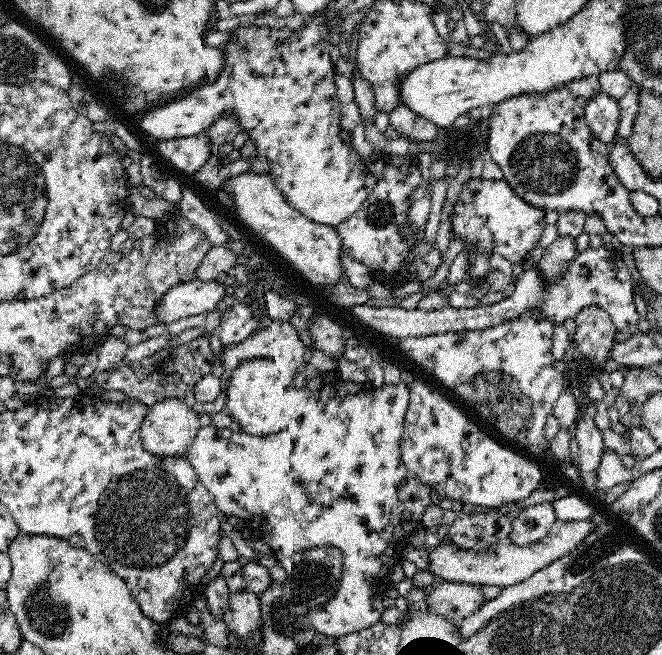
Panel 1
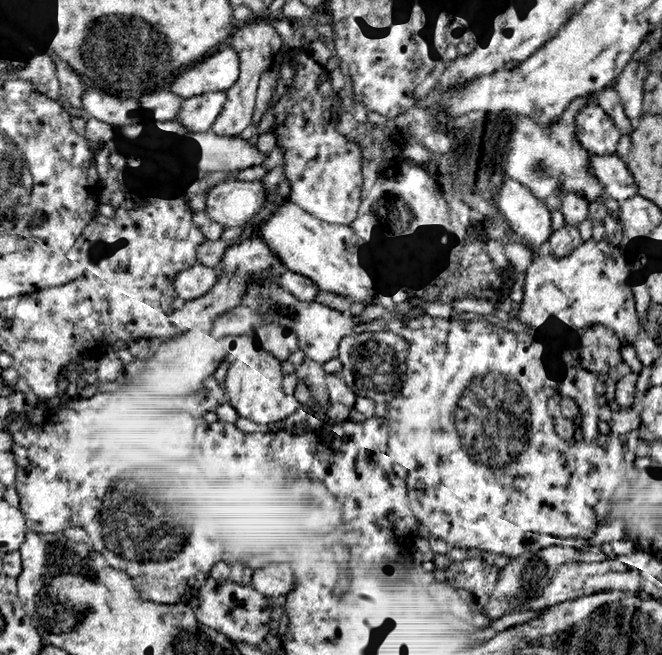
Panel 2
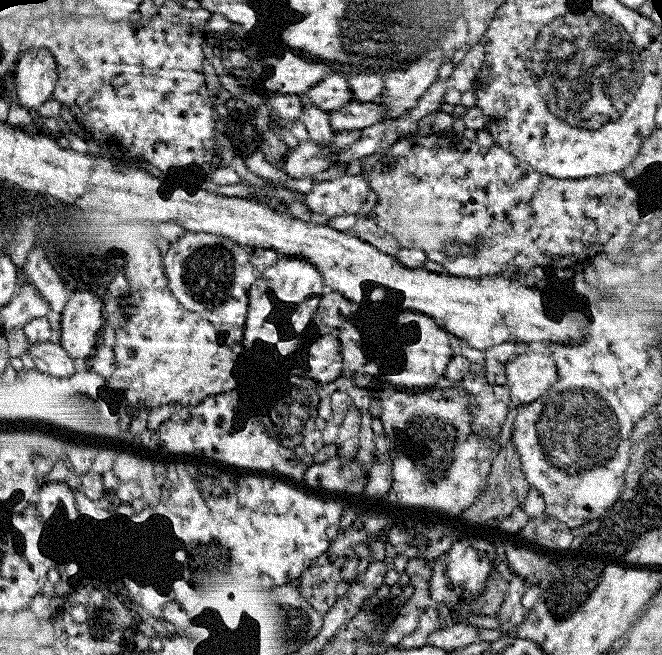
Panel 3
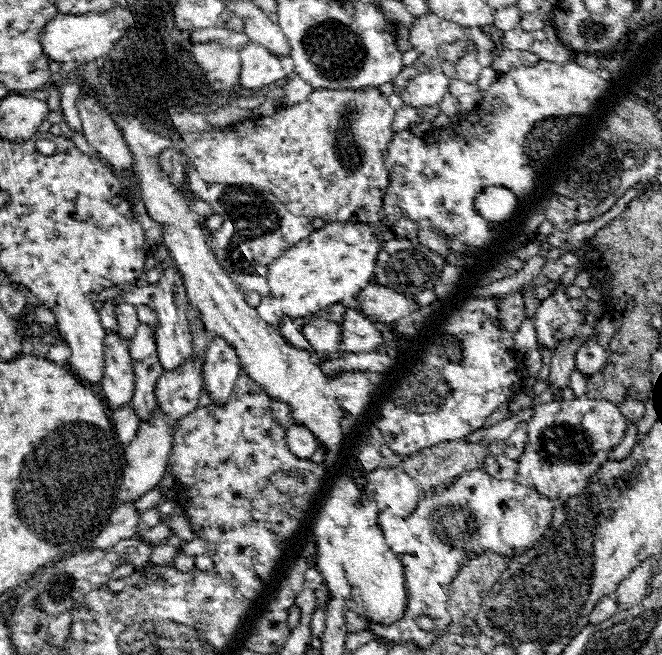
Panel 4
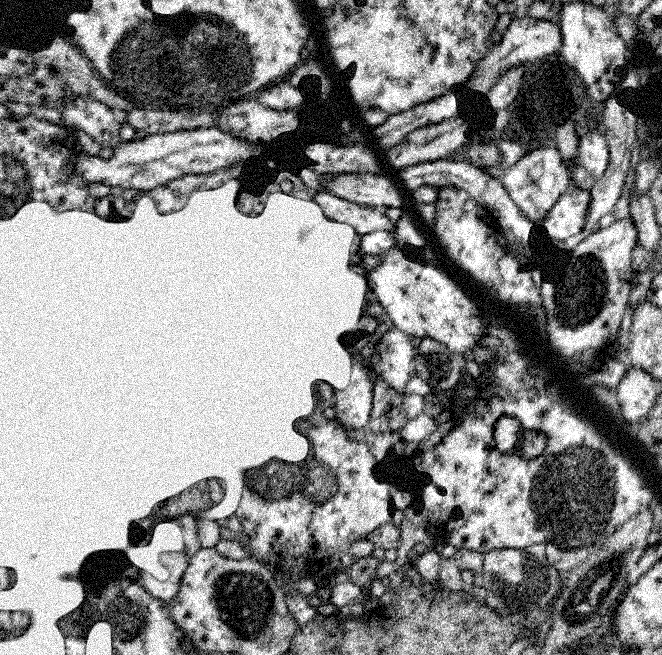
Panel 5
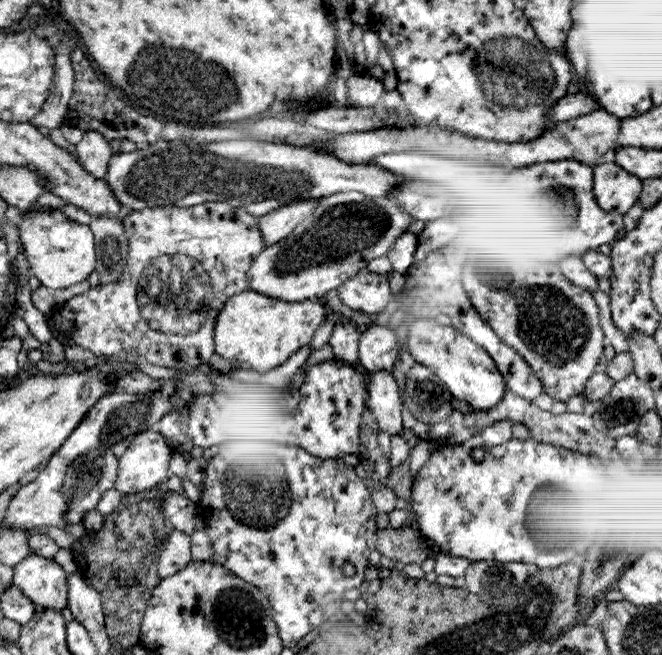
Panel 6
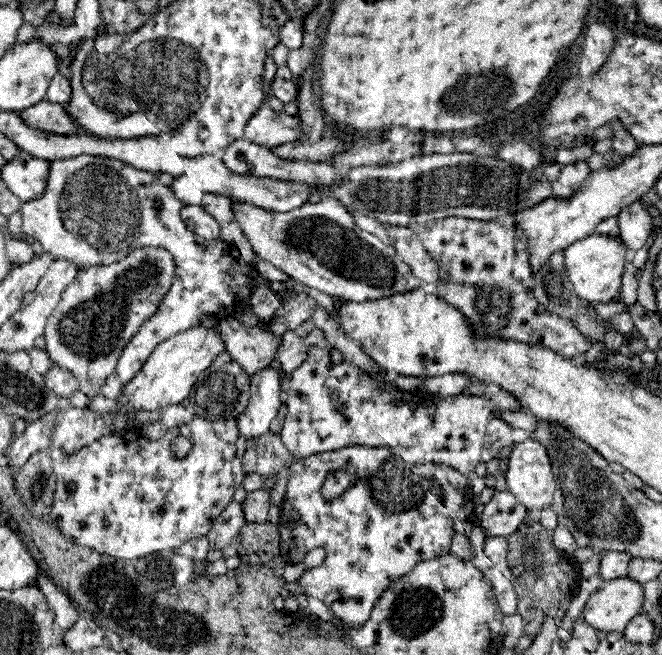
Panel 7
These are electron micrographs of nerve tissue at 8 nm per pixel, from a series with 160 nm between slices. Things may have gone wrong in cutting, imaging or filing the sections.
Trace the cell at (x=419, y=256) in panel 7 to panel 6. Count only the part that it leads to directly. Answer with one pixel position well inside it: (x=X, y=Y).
(x=276, y=226)

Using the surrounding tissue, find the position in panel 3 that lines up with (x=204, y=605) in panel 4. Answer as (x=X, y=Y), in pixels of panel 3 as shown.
(x=531, y=123)

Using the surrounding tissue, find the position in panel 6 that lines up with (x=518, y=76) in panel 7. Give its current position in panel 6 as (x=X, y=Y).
(x=152, y=66)

